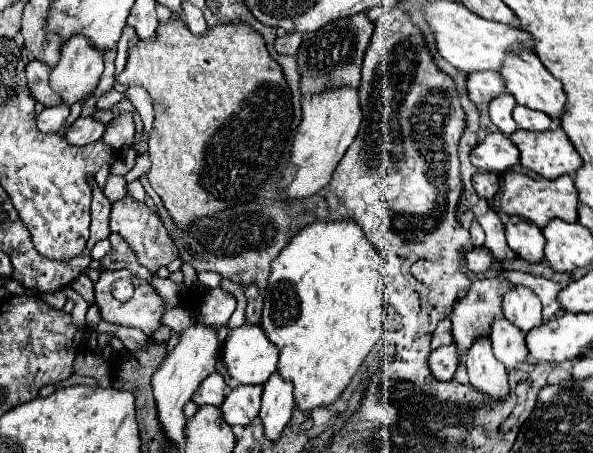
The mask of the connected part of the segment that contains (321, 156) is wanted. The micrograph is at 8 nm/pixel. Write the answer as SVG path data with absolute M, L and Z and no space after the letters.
M331 88L329 92L319 92L313 96L303 96L303 120L293 140L291 166L283 172L279 188L291 198L305 198L319 192L331 178L331 172L353 144L361 116L361 104L357 98L357 88Z

